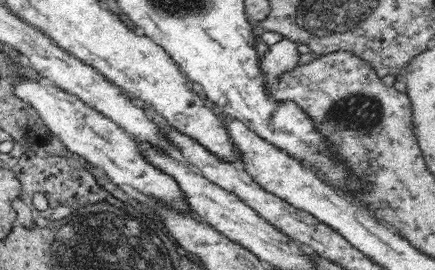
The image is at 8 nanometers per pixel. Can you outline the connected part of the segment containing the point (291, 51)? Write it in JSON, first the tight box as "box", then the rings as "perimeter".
{"box":[259,38,301,94],"perimeter":[[[283,38],[281,41],[270,45],[264,56],[259,57],[259,66],[263,71],[263,78],[268,85],[269,94],[272,93],[279,77],[296,68],[299,64],[301,61],[299,61],[297,44],[290,39]]]}

